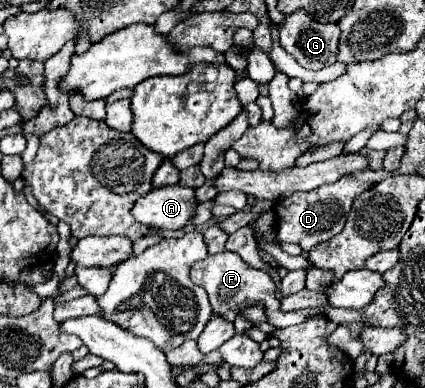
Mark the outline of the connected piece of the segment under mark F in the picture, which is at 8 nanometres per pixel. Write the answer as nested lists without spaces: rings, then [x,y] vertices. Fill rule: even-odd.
[[[220,252],[220,254],[212,254],[204,260],[198,260],[196,264],[192,264],[190,268],[190,278],[194,284],[202,286],[208,296],[210,296],[210,304],[212,304],[212,310],[216,314],[224,314],[226,310],[230,308],[236,308],[238,304],[246,302],[246,300],[262,300],[268,308],[268,318],[272,324],[276,324],[276,312],[278,312],[278,300],[276,300],[276,286],[274,286],[274,280],[268,272],[264,270],[256,270],[256,268],[250,268],[238,254],[234,252]]]

